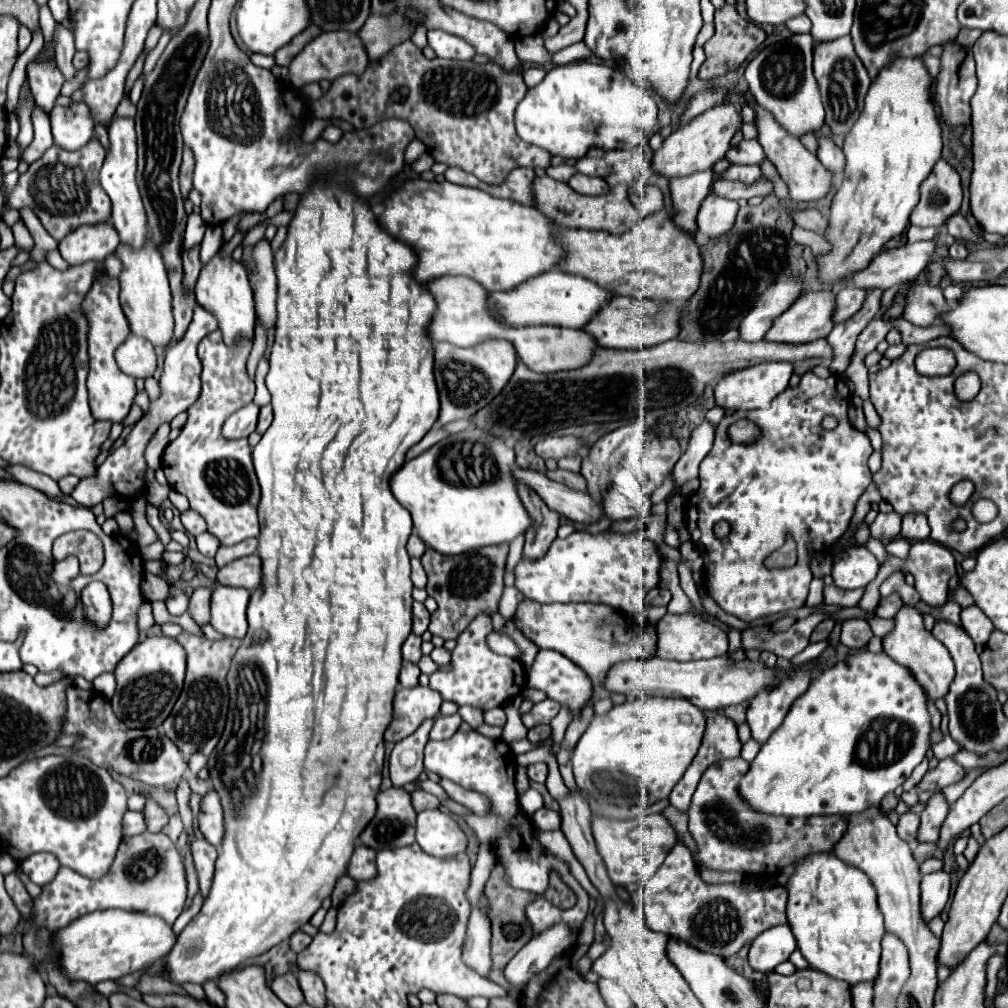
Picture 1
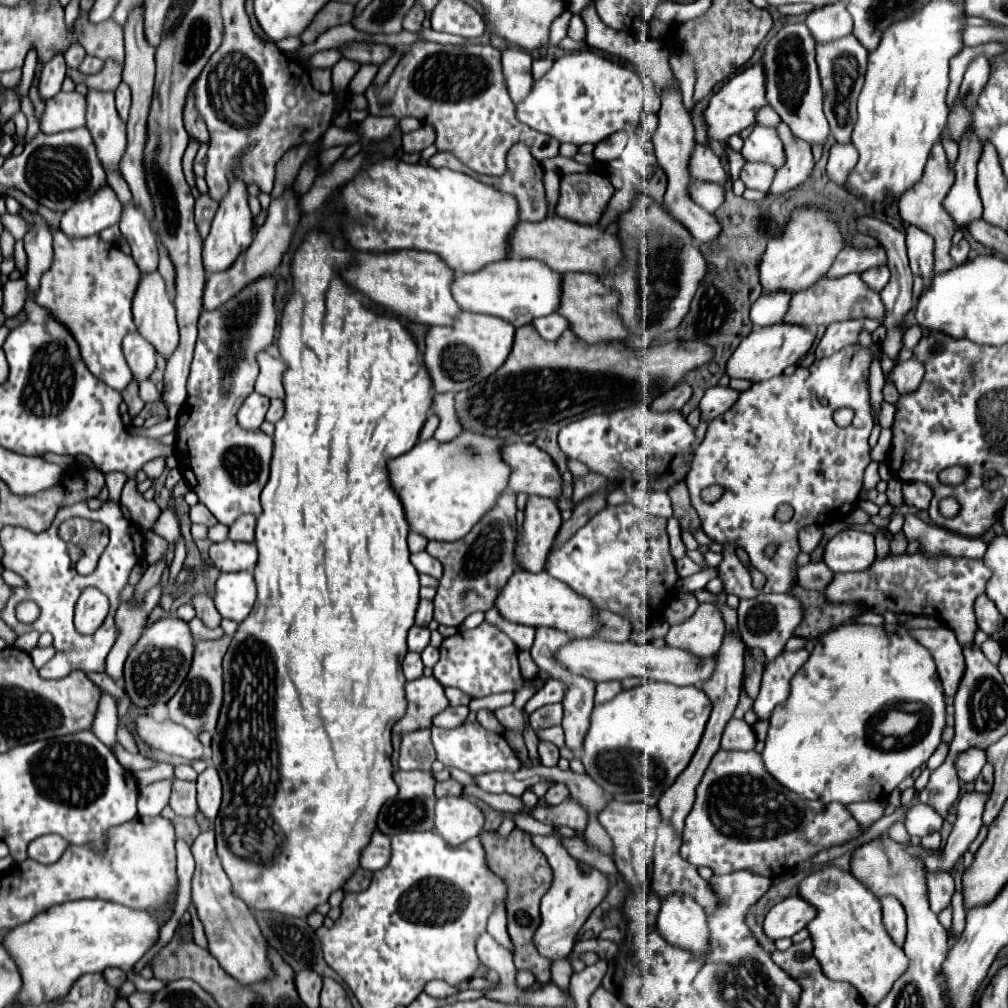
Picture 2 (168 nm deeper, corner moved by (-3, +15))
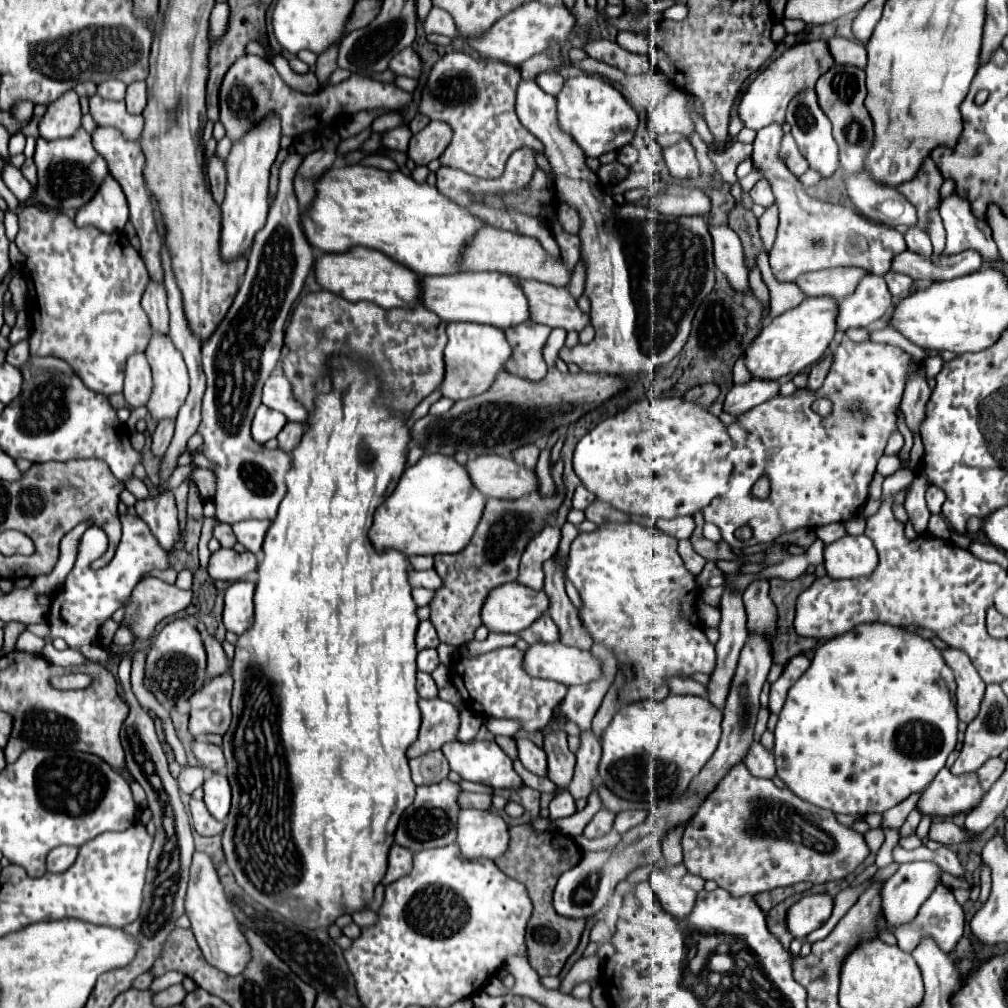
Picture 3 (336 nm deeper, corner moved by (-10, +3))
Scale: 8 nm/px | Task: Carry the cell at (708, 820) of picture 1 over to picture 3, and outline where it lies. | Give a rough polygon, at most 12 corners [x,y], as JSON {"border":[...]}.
{"border":[[736,765],[682,833],[734,897],[844,879],[864,835]]}

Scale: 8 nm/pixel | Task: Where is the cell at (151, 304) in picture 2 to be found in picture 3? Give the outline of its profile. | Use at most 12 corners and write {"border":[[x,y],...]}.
{"border":[[152,335],[154,379],[146,409],[156,423],[176,419],[188,371],[170,337]]}

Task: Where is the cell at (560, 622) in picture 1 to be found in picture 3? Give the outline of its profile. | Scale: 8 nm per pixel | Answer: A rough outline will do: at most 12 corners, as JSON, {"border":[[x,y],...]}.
{"border":[[514,581],[492,589],[480,613],[488,631],[520,633],[546,593]]}

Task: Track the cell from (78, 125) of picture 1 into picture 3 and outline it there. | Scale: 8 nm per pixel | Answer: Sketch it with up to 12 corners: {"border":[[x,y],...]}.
{"border":[[78,95],[48,105],[38,123],[44,139],[70,137],[80,127]]}

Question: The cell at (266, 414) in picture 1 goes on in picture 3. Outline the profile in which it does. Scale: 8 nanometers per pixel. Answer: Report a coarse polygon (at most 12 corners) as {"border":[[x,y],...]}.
{"border":[[286,423],[278,447],[290,453],[302,437],[302,423]]}

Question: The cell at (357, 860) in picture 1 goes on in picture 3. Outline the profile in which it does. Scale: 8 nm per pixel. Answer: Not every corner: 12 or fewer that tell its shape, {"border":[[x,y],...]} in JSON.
{"border":[[392,845],[382,883],[398,881],[412,869],[414,853]]}

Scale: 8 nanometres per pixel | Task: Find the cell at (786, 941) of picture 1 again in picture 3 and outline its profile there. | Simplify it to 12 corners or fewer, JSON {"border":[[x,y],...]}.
{"border":[[812,893],[788,909],[788,929],[804,939],[832,915],[834,899]]}

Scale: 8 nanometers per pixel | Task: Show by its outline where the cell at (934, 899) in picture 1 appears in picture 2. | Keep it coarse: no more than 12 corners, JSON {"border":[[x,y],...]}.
{"border":[[965,793],[957,821],[929,871],[949,873],[979,833],[987,795]]}

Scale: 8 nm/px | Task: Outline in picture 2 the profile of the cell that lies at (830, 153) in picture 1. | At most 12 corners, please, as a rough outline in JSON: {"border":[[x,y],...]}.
{"border":[[833,143],[829,179],[843,187],[857,163],[853,143]]}

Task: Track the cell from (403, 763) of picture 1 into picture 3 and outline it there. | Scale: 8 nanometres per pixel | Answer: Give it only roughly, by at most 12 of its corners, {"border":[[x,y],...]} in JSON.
{"border":[[442,751],[410,759],[416,785],[446,779],[450,769]]}

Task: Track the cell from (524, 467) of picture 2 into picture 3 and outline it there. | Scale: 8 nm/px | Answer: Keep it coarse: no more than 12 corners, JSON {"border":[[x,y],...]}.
{"border":[[510,457],[466,463],[486,497],[518,499],[538,487],[534,471]]}

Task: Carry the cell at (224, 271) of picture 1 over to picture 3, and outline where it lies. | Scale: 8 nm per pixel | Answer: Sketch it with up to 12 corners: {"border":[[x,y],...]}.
{"border":[[280,117],[226,157],[222,257],[246,255],[268,215]]}

